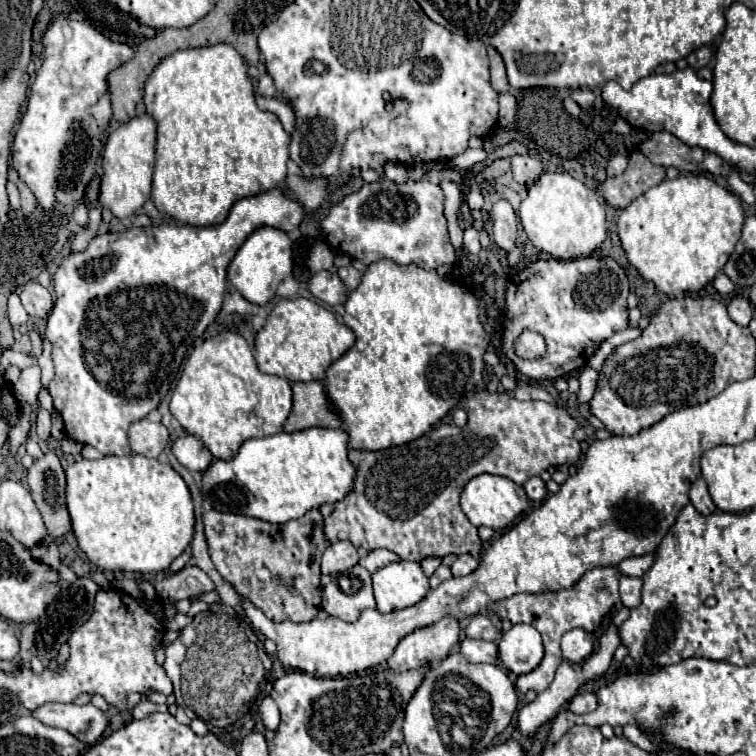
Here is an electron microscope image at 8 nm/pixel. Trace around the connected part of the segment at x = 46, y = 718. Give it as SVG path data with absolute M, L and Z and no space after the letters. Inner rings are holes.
M44 703L32 711L36 719L48 723L50 727L60 727L92 745L106 729L108 717L104 711L96 709L92 703L76 705L76 703Z

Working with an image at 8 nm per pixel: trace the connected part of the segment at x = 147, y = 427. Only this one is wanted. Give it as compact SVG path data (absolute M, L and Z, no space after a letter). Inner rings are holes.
M140 419L130 427L130 447L132 453L140 453L146 457L158 457L162 449L168 445L170 433L162 423L152 423L148 419Z

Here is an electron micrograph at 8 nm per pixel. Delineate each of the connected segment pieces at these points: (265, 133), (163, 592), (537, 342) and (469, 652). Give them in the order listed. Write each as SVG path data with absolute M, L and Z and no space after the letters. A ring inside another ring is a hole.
M230 43L176 51L166 57L146 81L144 105L146 113L158 121L156 167L152 179L152 201L158 211L188 225L220 225L228 217L230 207L242 197L252 197L284 183L286 163L290 159L290 135L274 113L262 111L256 105L246 61Z
M186 565L184 569L168 577L156 577L154 585L160 597L170 597L174 601L214 591L212 579L200 567L194 567L194 565Z
M524 331L518 341L516 341L516 353L520 357L526 357L526 359L534 359L534 357L542 357L546 353L546 345L544 345L544 339L538 335L538 333L532 333L532 331Z
M464 637L460 641L460 653L470 663L492 663L492 665L496 665L496 661L498 661L498 647L492 641L478 641L478 639Z

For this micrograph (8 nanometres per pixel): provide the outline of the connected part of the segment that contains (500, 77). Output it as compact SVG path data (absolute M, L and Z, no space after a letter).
M488 47L488 55L490 55L490 81L492 81L492 87L498 93L506 93L510 89L510 85L508 85L508 79L506 79L504 59L494 47Z

